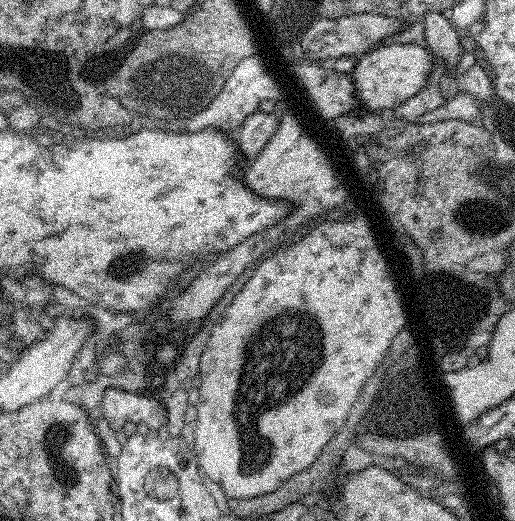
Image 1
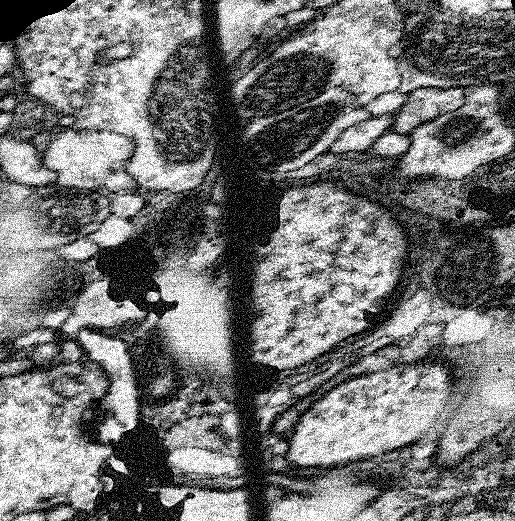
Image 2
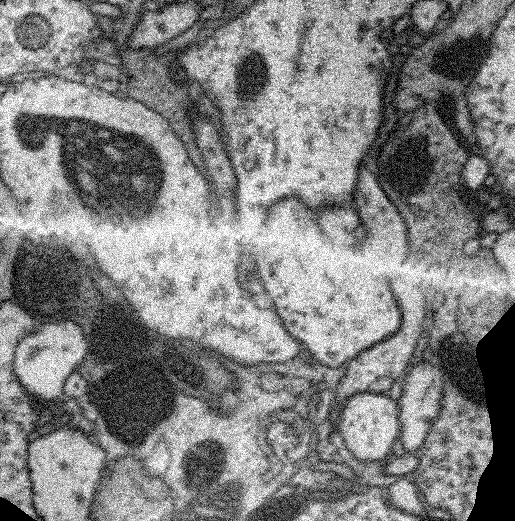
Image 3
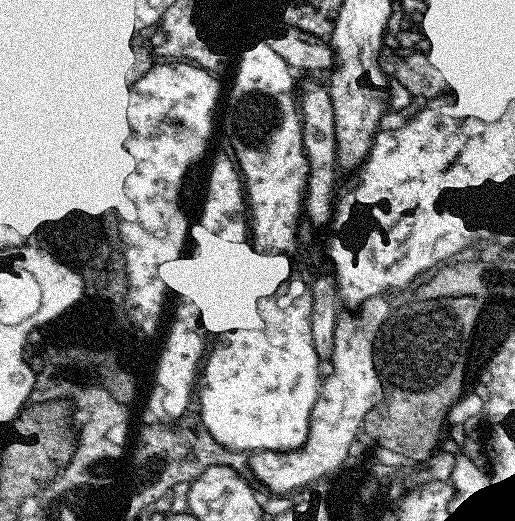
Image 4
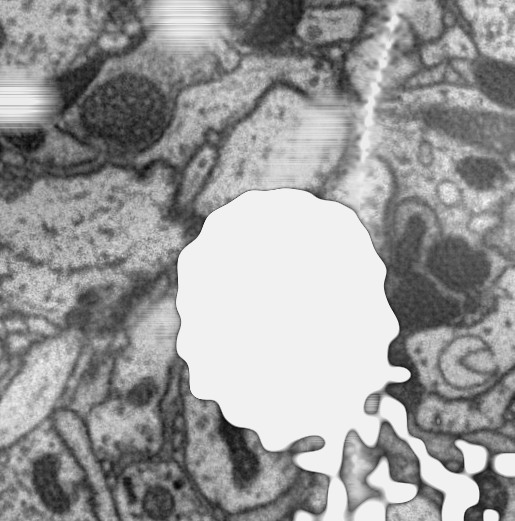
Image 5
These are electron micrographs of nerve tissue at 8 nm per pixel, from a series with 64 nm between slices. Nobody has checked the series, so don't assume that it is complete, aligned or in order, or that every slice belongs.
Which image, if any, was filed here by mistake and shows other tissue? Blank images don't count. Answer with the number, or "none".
2

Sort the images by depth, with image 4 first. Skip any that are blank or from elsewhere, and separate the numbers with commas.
4, 5, 1, 3

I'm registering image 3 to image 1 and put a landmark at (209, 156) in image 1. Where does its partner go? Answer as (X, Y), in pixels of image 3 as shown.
(326, 167)

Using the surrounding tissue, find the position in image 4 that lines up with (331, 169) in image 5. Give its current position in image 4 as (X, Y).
(200, 404)

